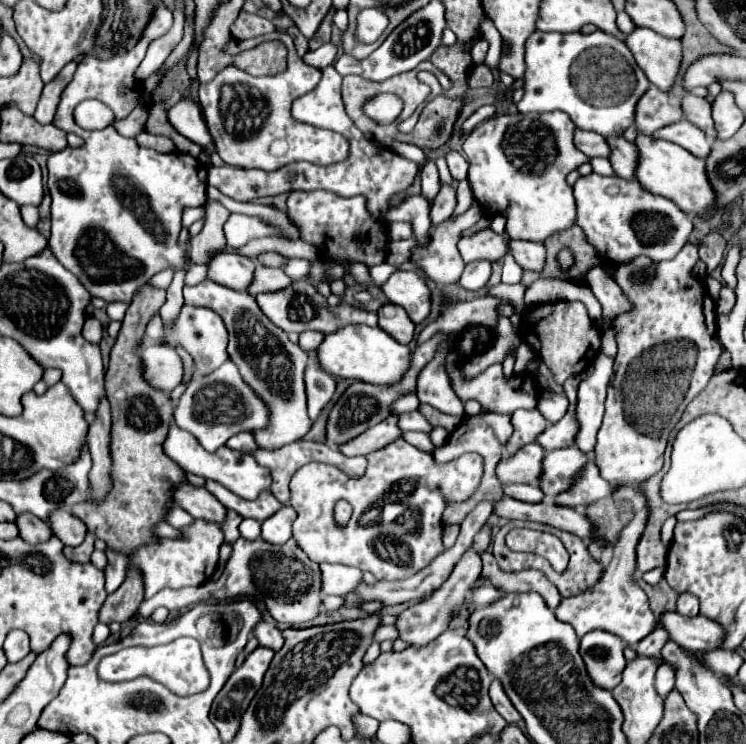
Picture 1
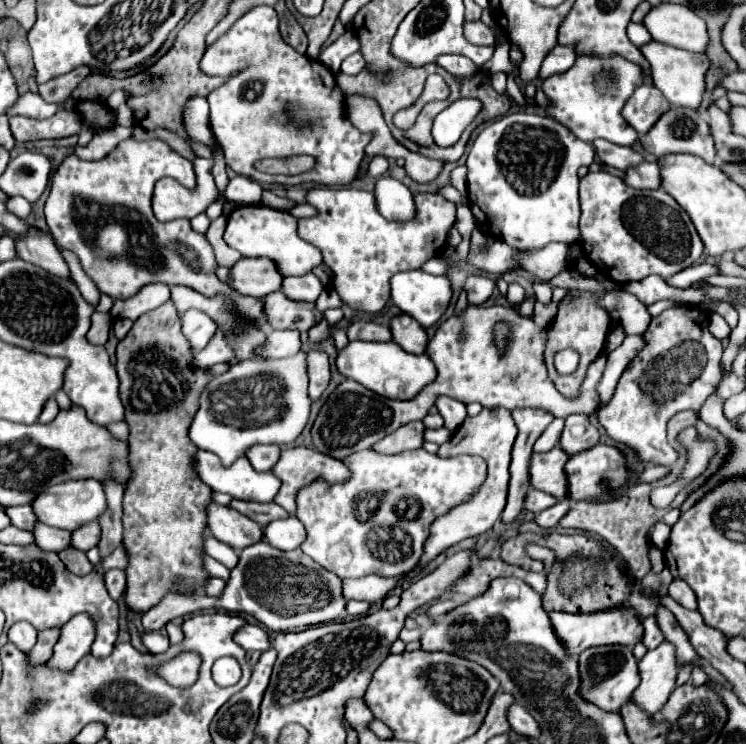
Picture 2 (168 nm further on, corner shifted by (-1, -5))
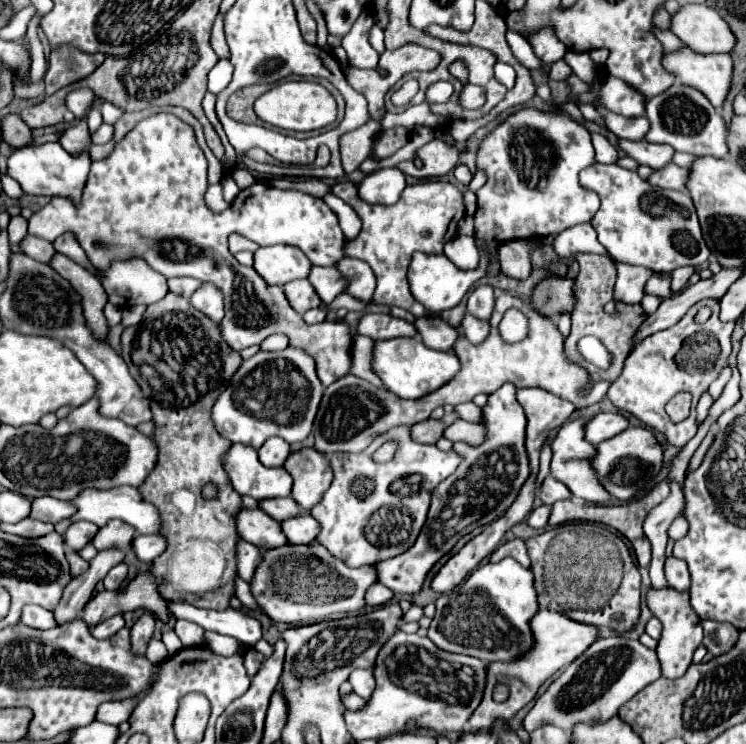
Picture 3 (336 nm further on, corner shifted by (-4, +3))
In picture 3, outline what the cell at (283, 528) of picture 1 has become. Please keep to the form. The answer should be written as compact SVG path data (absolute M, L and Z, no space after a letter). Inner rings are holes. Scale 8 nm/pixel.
M300 514L292 520L284 520L280 526L290 544L310 544L320 532L320 524L310 514Z

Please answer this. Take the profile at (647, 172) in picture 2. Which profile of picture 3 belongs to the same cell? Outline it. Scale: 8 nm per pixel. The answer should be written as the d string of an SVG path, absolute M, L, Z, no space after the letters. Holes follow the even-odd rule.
M670 162L666 168L654 170L648 182L652 186L660 186L668 190L686 190L686 178L688 178L688 168L680 168Z

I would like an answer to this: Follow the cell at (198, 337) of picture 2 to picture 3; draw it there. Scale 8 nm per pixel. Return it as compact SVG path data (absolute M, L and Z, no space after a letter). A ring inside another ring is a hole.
M204 284L192 298L190 302L194 304L194 308L198 308L200 312L204 312L206 316L210 316L210 320L214 320L214 324L218 324L224 316L224 302L222 302L222 294L218 288L214 288L212 284Z

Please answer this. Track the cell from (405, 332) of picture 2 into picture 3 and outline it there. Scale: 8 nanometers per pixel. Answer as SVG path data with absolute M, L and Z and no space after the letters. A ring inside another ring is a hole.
M420 316L414 320L414 328L422 342L432 350L452 350L454 340L458 338L456 328L448 326L442 318L434 316Z

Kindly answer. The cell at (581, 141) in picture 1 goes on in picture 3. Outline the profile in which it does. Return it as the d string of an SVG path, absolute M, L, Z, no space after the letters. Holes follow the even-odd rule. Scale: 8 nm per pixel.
M616 138L616 144L626 156L630 156L638 164L650 166L654 170L666 166L672 160L672 154L674 154L674 148L670 148L666 144L650 144L646 140L632 142L632 140L624 140L624 138Z

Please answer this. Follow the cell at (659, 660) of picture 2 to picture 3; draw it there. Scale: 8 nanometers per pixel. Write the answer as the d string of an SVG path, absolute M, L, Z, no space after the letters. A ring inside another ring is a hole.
M650 588L648 596L646 596L646 602L648 602L648 608L652 610L652 614L664 626L662 636L658 640L658 646L656 646L656 654L658 654L658 660L662 664L662 676L668 678L668 680L676 680L676 678L680 678L686 672L686 668L692 662L694 650L702 642L700 618L690 608L688 592L676 592L674 588L666 588L666 590L654 590L654 588Z

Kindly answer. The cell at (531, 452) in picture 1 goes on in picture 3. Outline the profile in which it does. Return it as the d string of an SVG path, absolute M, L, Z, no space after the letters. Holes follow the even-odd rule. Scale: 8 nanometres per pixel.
M574 420L564 424L558 434L552 440L552 462L550 462L550 476L562 480L562 484L566 484L566 488L570 488L572 496L582 498L590 504L600 504L600 502L608 502L610 494L598 484L596 472L590 466L590 458L596 454L594 446L588 444L584 440L584 422L586 420Z

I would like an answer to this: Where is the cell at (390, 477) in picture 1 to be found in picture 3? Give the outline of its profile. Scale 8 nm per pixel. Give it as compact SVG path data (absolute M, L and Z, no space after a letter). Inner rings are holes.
M396 426L390 432L376 436L376 440L360 454L332 454L334 480L310 516L320 522L318 542L350 568L376 564L380 560L394 558L414 540L426 522L430 508L432 490L452 476L462 462L454 450L442 452L434 444L418 444L410 440L408 426ZM384 440L394 440L398 450L394 458L386 464L374 462L372 454L384 444Z

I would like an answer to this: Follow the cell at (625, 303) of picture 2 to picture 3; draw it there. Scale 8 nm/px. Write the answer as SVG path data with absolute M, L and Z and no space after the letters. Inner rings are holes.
M653 274L652 278L646 282L646 294L658 296L660 300L671 296L670 277L661 277Z

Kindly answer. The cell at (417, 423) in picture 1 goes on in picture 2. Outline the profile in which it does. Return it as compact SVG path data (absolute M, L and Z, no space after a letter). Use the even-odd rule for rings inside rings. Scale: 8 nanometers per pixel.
M443 426L443 428L437 428L437 430L429 430L427 428L427 436L425 436L425 440L429 440L429 442L435 442L435 444L445 444L447 440L451 438L451 432Z

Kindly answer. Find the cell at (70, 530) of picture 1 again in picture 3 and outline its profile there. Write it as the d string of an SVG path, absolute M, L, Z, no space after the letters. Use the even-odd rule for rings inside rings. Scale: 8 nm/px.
M110 520L106 526L102 526L92 544L98 548L98 550L104 550L104 548L110 548L110 546L116 546L116 548L130 548L130 542L134 538L134 528L130 528L128 524L124 524L122 520Z

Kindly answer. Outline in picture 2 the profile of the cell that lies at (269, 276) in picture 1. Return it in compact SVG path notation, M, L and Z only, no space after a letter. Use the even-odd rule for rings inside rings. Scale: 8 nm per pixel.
M309 272L305 276L287 276L283 280L283 294L291 296L293 300L301 300L301 302L315 302L319 298L319 294L323 292L323 284L319 284L319 278Z

